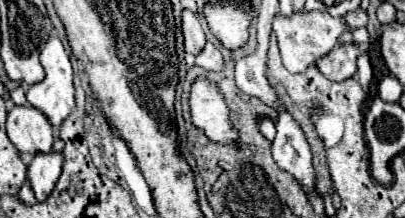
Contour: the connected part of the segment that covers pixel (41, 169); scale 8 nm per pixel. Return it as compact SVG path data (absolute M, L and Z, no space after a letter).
M51 151L51 153L37 153L29 165L27 179L35 191L37 201L47 199L47 195L55 189L55 183L61 175L63 167L63 153Z

